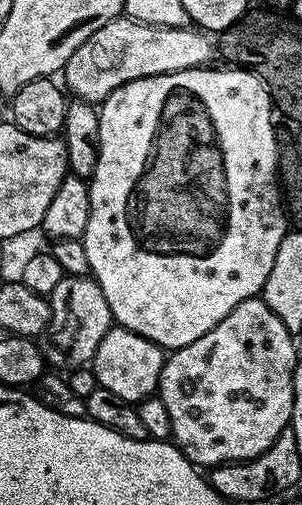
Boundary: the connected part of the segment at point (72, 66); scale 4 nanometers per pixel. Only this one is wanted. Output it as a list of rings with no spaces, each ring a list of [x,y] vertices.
[[[120,16],[109,20],[109,24],[105,24],[105,28],[97,28],[97,32],[93,32],[93,36],[89,36],[89,40],[85,40],[85,44],[81,44],[81,48],[77,48],[77,52],[73,52],[73,56],[69,56],[66,66],[61,71],[61,78],[64,78],[62,78],[62,81],[65,83],[66,89],[78,101],[102,104],[117,88],[121,88],[133,80],[141,80],[145,76],[172,74],[182,70],[206,67],[210,63],[207,61],[211,58],[211,46],[213,50],[212,39],[210,42],[207,38],[210,37],[206,33],[195,28],[150,26],[144,22]]]

